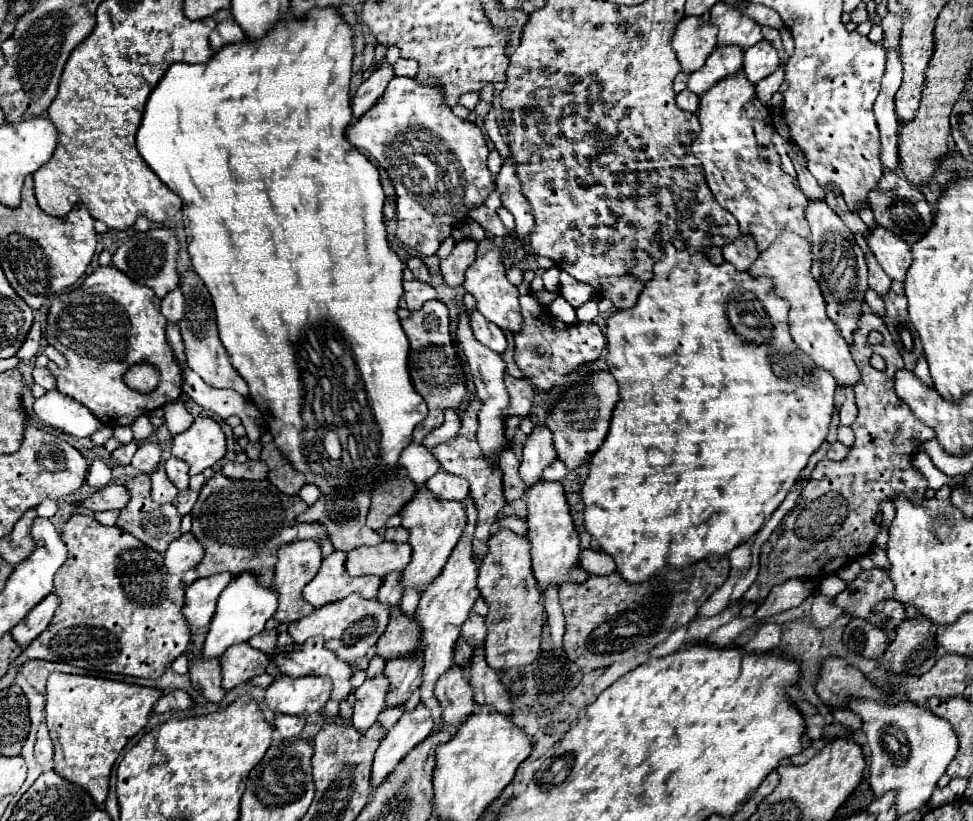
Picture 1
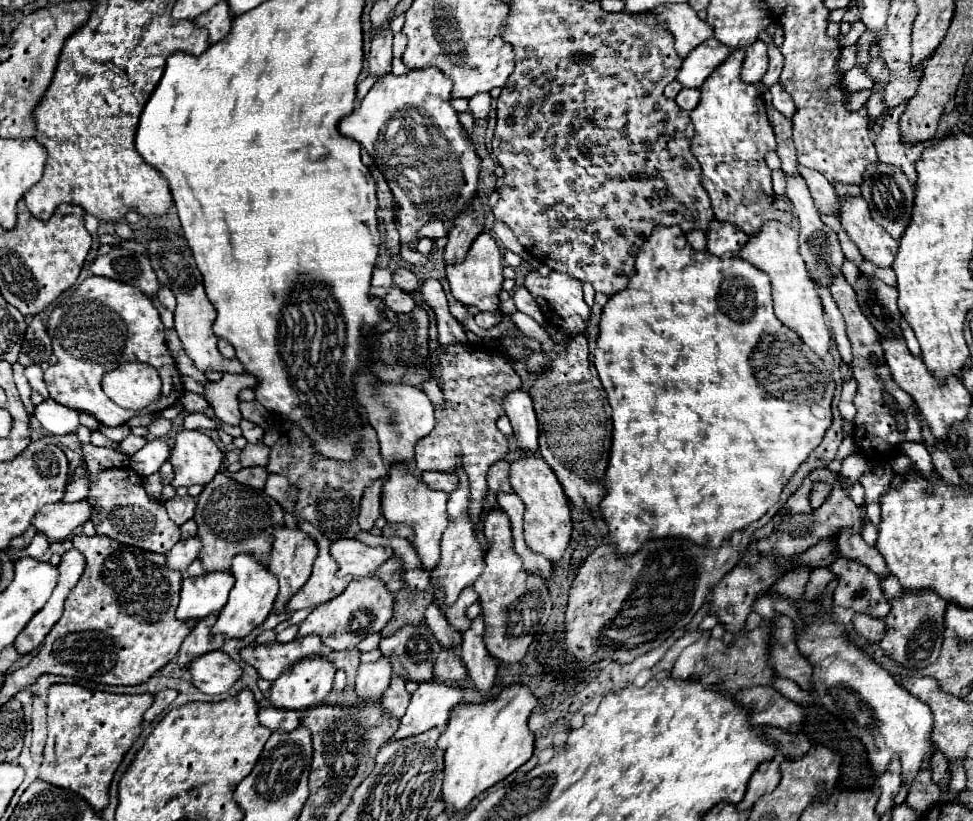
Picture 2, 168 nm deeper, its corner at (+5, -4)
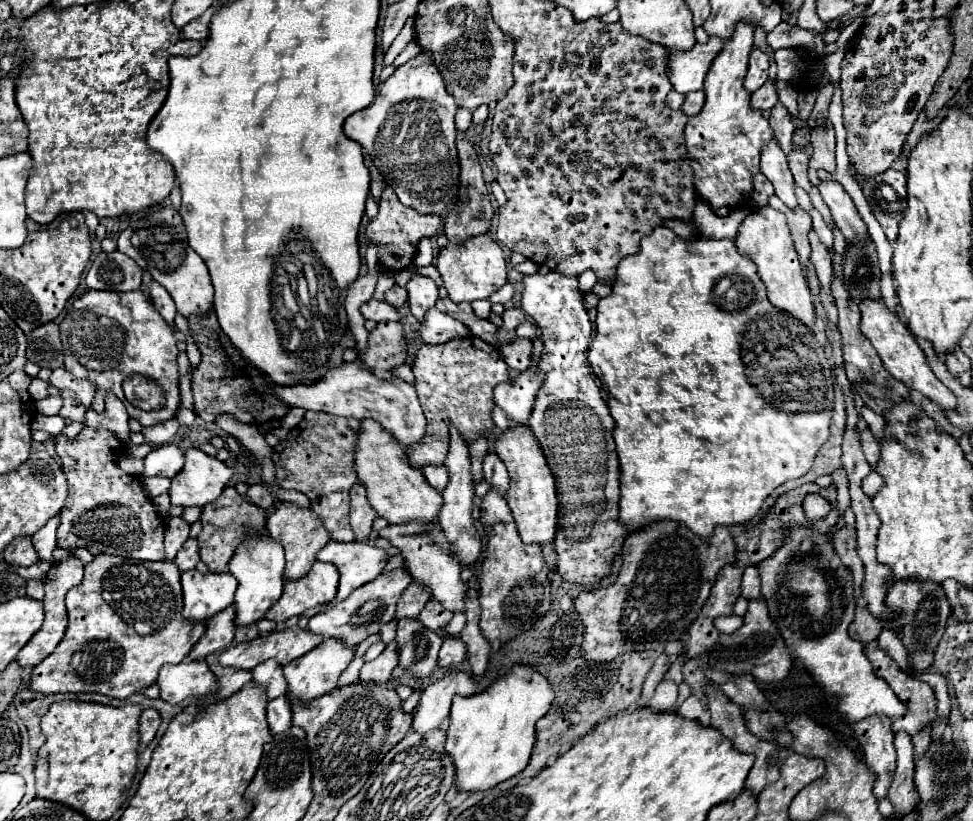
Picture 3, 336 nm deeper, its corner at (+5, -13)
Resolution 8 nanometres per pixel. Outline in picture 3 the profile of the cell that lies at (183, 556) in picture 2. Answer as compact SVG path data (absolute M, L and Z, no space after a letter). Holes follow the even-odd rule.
M189 538L185 542L185 546L181 546L181 550L177 552L175 556L175 564L181 572L187 572L187 570L193 570L199 562L199 546L197 546L197 540Z

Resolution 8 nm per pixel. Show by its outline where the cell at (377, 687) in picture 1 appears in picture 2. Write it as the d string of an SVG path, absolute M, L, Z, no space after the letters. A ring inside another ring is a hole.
M381 657L375 663L359 663L355 691L359 697L369 697L367 703L373 703L389 687L389 679L391 679L391 665L389 661L385 661L385 657Z

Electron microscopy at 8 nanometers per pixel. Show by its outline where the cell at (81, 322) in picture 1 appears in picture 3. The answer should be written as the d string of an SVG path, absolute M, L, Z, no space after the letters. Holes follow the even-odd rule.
M87 290L83 296L79 296L79 300L73 302L71 310L65 314L63 322L59 324L61 328L61 342L63 342L63 356L65 356L65 370L71 372L75 378L81 380L91 380L97 390L95 390L95 400L91 404L91 408L99 414L105 412L105 390L115 392L117 396L123 398L123 390L121 384L127 376L133 374L141 374L145 378L151 378L157 386L163 388L163 398L165 404L159 410L139 410L135 406L129 406L129 416L139 420L141 426L153 426L165 420L171 420L179 408L179 374L177 374L177 340L171 332L171 328L167 326L167 322L161 318L161 314L157 314L157 310L151 306L149 298L145 296L145 292L137 290L137 292L103 292L103 290Z

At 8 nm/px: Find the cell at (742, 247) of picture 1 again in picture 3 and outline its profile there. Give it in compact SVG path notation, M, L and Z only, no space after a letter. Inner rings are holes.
M697 200L697 206L695 206L693 214L695 214L693 216L695 218L695 226L697 226L699 234L703 234L705 238L713 238L713 240L729 238L729 240L735 240L739 224L749 214L749 208L747 206L733 208L729 216L721 218L703 200Z

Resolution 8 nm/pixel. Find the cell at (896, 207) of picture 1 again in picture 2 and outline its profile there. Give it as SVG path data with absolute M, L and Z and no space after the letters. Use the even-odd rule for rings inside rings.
M881 161L869 163L867 169L865 169L863 183L861 183L861 195L869 203L869 211L871 211L873 221L877 221L893 239L901 239L905 227L911 221L913 197L915 197L913 185L905 177L905 173L899 167L887 165L887 163L881 163Z

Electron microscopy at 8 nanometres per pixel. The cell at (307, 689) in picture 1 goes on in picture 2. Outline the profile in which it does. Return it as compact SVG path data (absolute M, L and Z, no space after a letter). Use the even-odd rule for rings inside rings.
M305 657L305 661L297 661L293 669L285 669L285 673L273 681L271 705L305 711L323 703L333 689L335 671L325 657Z

